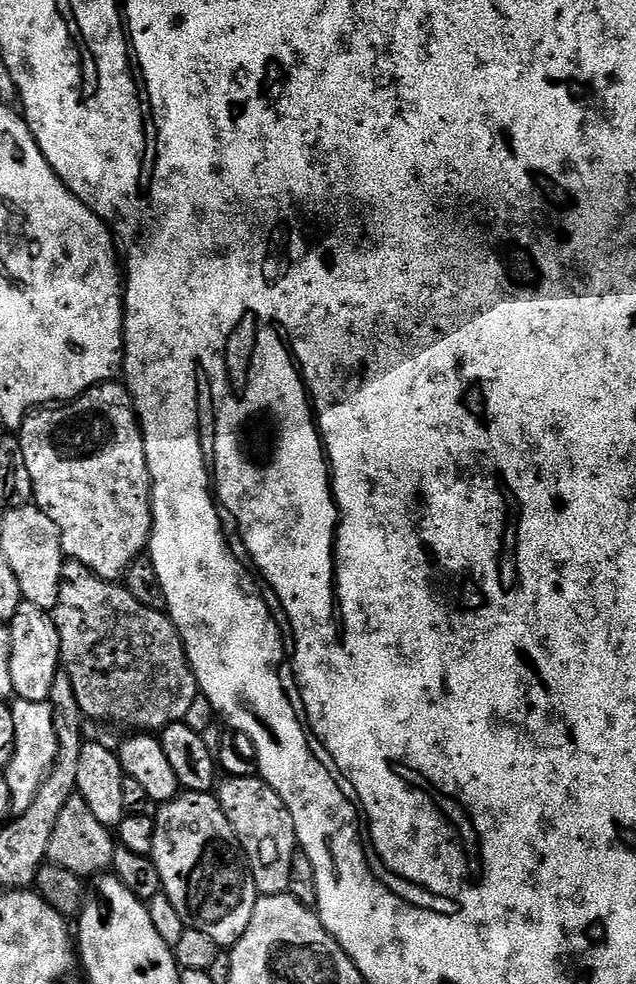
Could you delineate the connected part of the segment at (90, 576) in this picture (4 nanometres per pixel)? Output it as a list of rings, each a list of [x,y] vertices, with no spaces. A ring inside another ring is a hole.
[[[68,560],[60,575],[60,602],[54,609],[54,619],[60,635],[62,670],[70,678],[70,686],[74,686],[74,698],[78,698],[80,711],[89,721],[91,721],[90,719],[109,720],[112,724],[125,724],[126,727],[132,728],[128,730],[163,730],[167,724],[179,724],[183,721],[186,710],[190,710],[194,698],[198,695],[198,685],[196,676],[192,673],[184,644],[180,641],[178,630],[172,625],[172,619],[161,609],[142,606],[138,602],[138,598],[134,598],[134,594],[128,592],[127,587],[116,582],[103,580],[102,577],[93,574],[86,566],[79,564],[77,560]]]

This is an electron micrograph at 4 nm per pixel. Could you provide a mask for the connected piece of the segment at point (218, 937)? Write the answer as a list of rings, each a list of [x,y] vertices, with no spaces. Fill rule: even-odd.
[[[181,791],[167,804],[159,805],[154,819],[154,846],[152,847],[152,861],[160,875],[160,886],[163,895],[170,898],[174,910],[178,910],[185,925],[194,930],[202,930],[209,938],[224,950],[231,949],[237,944],[250,926],[250,918],[254,914],[254,906],[258,893],[254,886],[254,878],[248,872],[248,865],[244,859],[244,852],[236,840],[234,830],[222,810],[219,799],[212,792]]]

